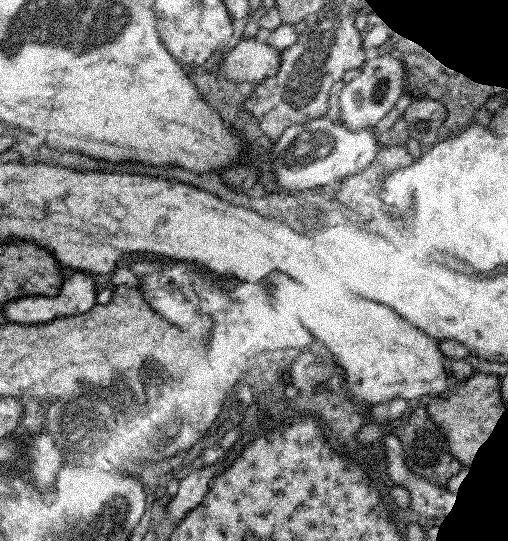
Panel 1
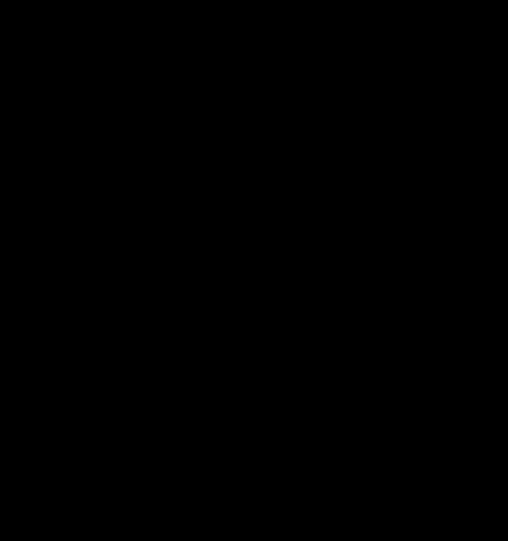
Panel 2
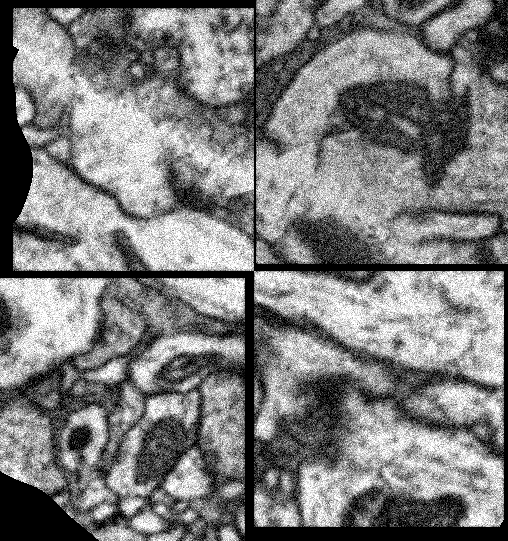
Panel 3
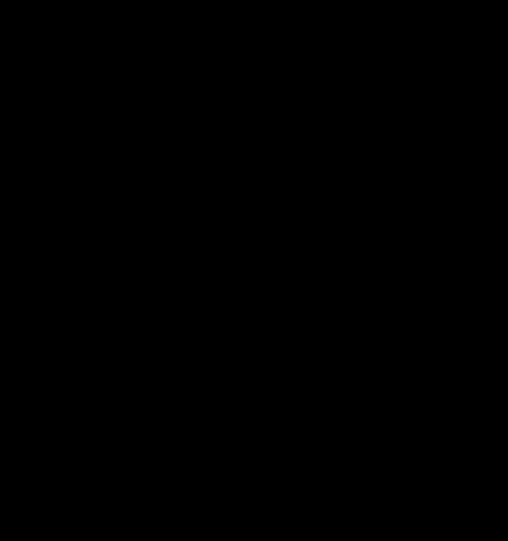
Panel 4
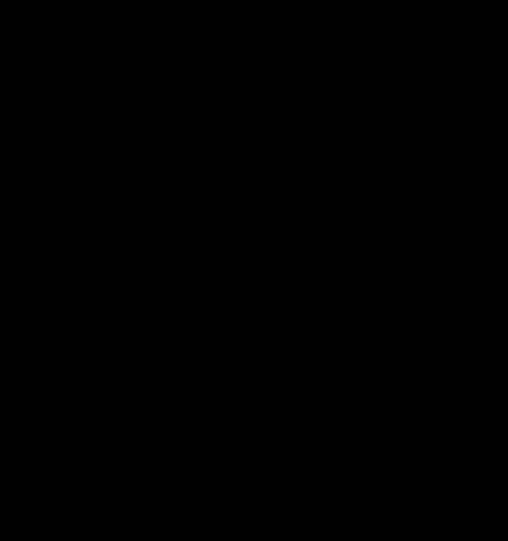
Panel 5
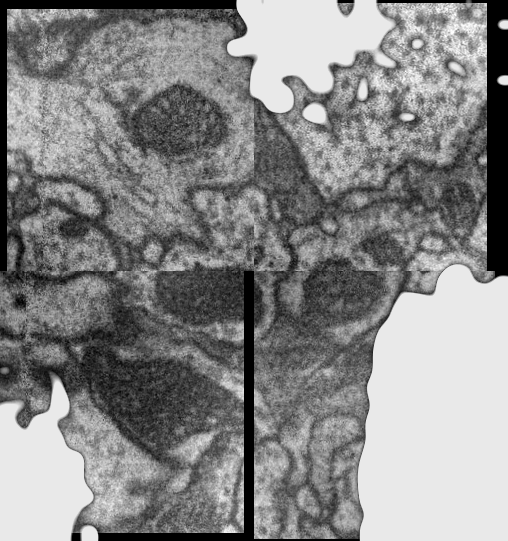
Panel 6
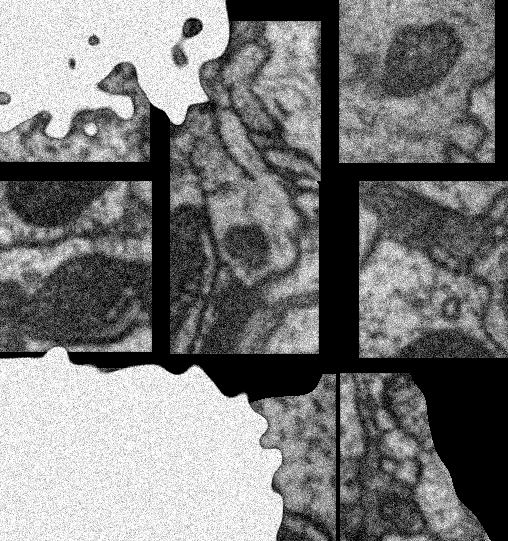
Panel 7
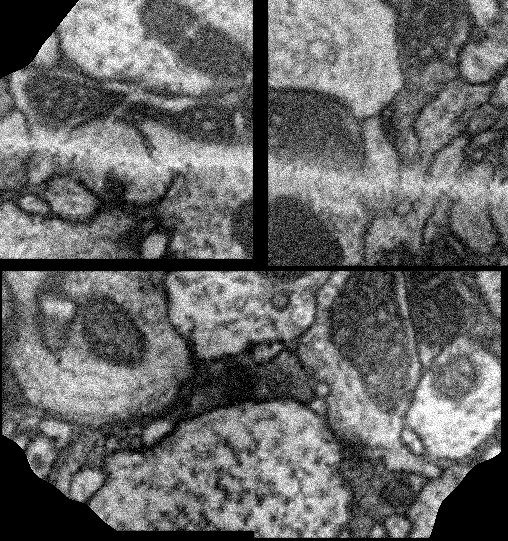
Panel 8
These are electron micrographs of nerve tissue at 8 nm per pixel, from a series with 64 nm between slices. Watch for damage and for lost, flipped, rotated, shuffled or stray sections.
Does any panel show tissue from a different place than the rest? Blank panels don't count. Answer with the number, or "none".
none

